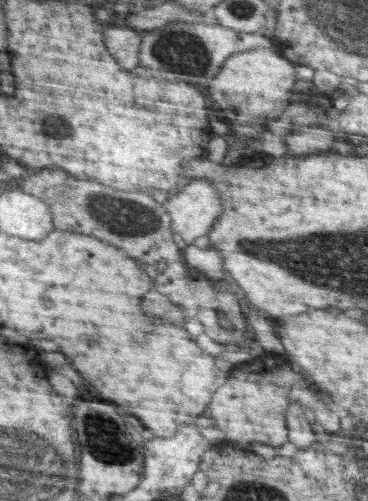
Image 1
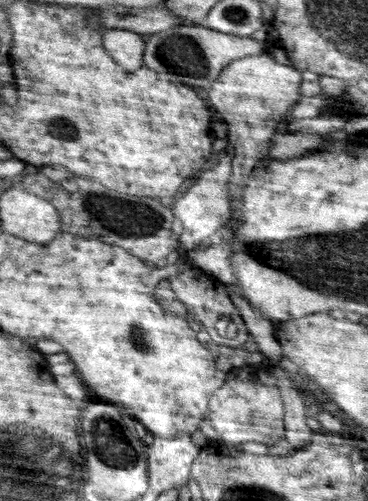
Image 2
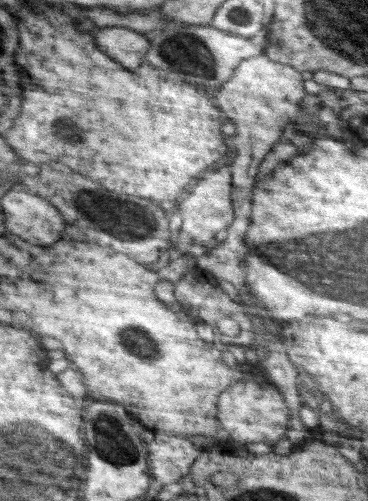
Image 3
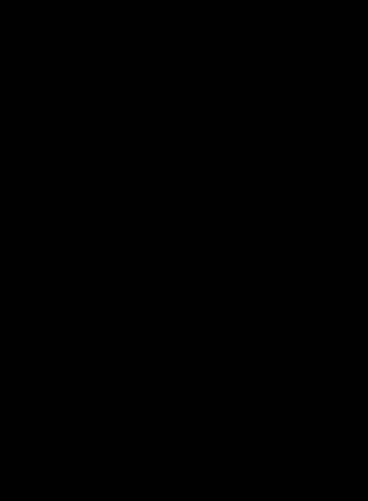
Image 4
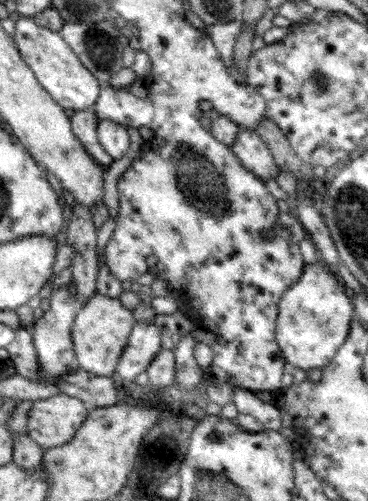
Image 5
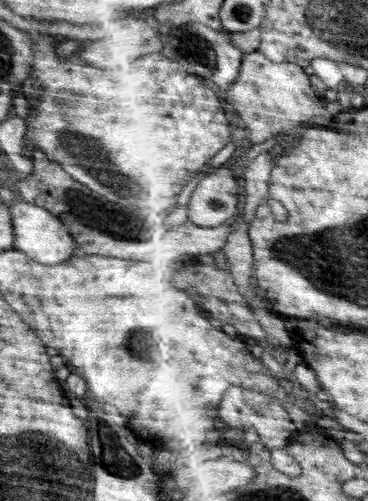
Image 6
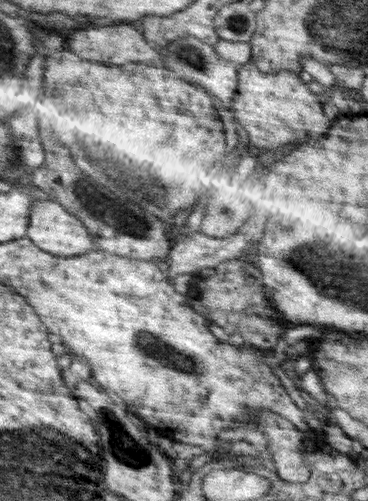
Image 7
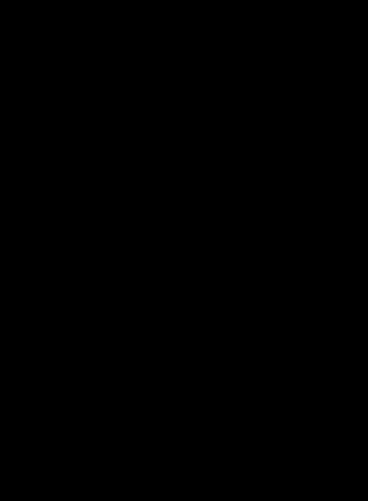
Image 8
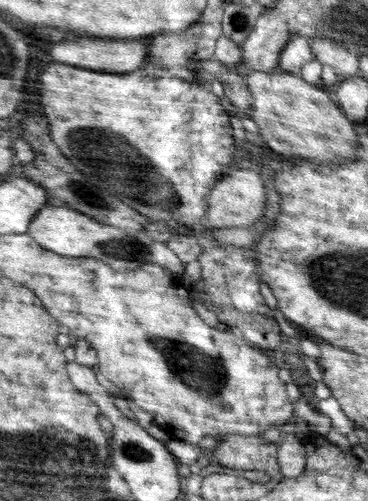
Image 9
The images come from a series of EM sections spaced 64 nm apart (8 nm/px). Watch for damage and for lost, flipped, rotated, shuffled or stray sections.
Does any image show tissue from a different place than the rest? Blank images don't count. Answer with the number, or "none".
5

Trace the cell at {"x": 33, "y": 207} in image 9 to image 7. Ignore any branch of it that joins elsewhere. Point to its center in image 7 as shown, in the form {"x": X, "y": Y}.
{"x": 2, "y": 218}

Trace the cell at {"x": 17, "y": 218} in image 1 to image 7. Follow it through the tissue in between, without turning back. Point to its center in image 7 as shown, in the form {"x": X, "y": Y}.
{"x": 52, "y": 227}

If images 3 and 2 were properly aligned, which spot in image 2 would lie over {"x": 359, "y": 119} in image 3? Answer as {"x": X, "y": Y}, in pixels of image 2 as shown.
{"x": 362, "y": 121}

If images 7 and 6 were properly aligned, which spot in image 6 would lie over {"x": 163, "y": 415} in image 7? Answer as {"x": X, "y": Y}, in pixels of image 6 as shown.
{"x": 156, "y": 425}

